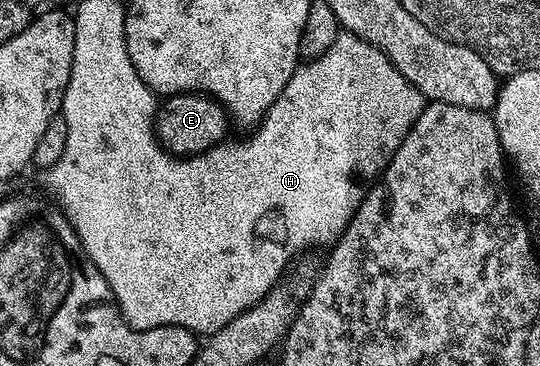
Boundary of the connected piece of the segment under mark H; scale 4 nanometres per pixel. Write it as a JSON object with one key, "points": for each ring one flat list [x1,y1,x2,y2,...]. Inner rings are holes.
{"points":[[79,16,74,17,76,28,76,40,73,46,72,72,69,74,68,86,64,92,61,115,65,118,65,130,69,130,69,134,65,137,65,154,61,154,61,159,58,160,57,166,53,166,46,173,47,184,51,187,51,192,54,203,63,209,63,213,67,215,67,220,73,226,73,230,77,234,77,238,81,242,83,252,93,262,93,266,97,266,97,270,101,270,101,274,105,278,105,282,109,282,109,290,113,290,115,301,119,303,119,313,123,315,127,325,130,328,140,328,141,330,149,330,157,326,181,326,188,328,189,331,196,334,210,334,221,330,221,326,225,326,229,322,233,322,233,318,237,318,243,312,247,312,250,308,255,308,257,302,261,302,271,293,272,288,282,281,285,273,288,271,287,263,290,262,291,256,295,256,298,252,303,252,306,248,311,248,314,244,330,245,345,229,351,220,351,215,359,208,360,202,367,194,369,185,382,173,387,167,387,162,401,146,401,142,405,138,405,134,413,126,413,122,423,112,425,107,425,97,417,91,412,84,406,80,401,74,401,70,397,70,393,66,393,62,389,62,389,58,381,49,374,48,369,42,365,42,361,38,357,38,351,32,340,31,339,37,333,42,333,46,329,46,329,50,325,50,325,54,321,54,316,60,309,60,300,63,299,67,289,78,289,82,285,86,285,90,281,90,281,94,277,94,277,102,273,102,273,106,269,106,269,110,263,113,263,119,259,121,255,132,248,140,228,139,222,144,215,145,208,152,198,152,196,156,173,156,166,151,162,144,159,143,159,137,155,134,155,113,157,111,157,96,152,92,150,86,141,78,141,74,137,74,137,70,133,66,133,62,129,58,129,50,125,42,125,26,123,25,123,16]]}

